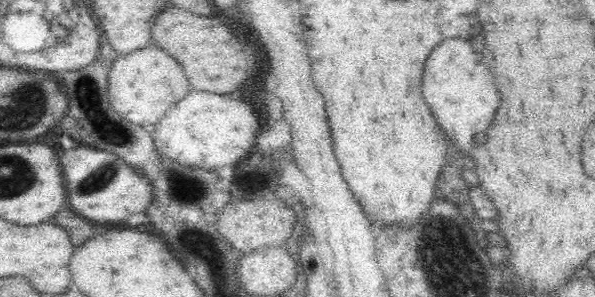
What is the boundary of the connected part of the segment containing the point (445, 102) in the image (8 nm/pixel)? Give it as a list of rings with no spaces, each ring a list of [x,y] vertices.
[[[445,39],[431,55],[427,57],[427,65],[422,75],[422,98],[440,131],[455,144],[458,156],[469,157],[469,149],[473,147],[473,139],[477,133],[487,131],[491,119],[499,109],[499,93],[493,85],[493,77],[483,63],[483,57],[473,51],[469,41],[463,39]]]

